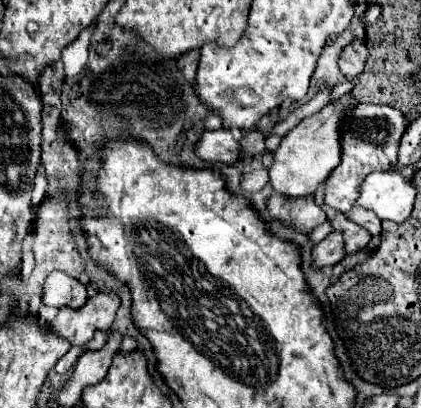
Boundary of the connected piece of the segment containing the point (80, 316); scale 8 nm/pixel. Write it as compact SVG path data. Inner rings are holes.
M96 293L76 311L62 307L52 319L50 329L56 337L70 341L70 345L84 347L96 331L108 331L112 327L118 305L120 299L116 299L116 295Z

